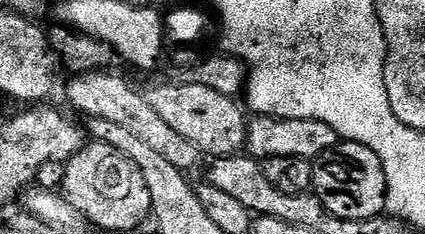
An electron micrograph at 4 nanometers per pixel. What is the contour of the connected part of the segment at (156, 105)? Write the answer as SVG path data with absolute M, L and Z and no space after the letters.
M177 84L169 90L147 91L146 100L150 108L154 108L154 112L158 112L158 116L166 120L166 124L170 124L178 136L182 136L182 140L190 140L190 144L197 146L201 155L224 158L227 154L236 154L239 146L241 149L245 145L245 111L242 106L240 111L236 98L227 98L200 84Z

